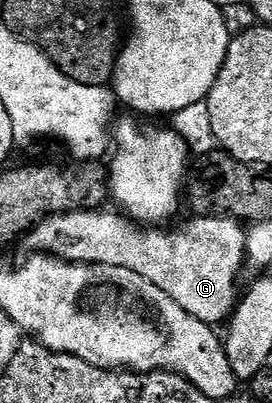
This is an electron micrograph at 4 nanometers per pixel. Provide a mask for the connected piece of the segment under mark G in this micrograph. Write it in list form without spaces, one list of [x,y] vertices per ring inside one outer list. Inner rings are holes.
[[[84,209],[51,215],[31,228],[26,236],[35,253],[50,253],[68,263],[117,265],[141,273],[157,289],[169,293],[185,313],[197,321],[219,325],[236,308],[235,282],[247,259],[247,231],[242,222],[222,217],[191,217],[176,231],[140,225],[114,210]]]

